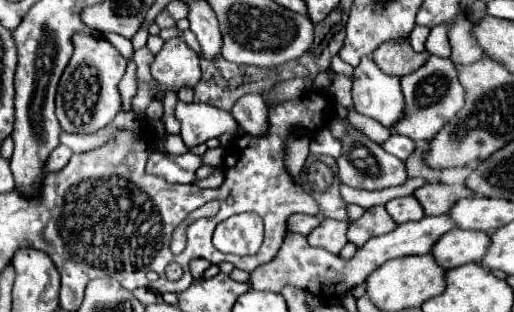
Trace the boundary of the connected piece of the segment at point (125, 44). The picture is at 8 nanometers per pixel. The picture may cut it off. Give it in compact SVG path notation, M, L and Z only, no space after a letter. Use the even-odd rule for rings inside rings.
M107 34L105 38L117 46L117 50L123 54L123 58L129 60L133 56L133 46L131 46L131 40L129 38L125 38L125 36L121 38L119 34Z

